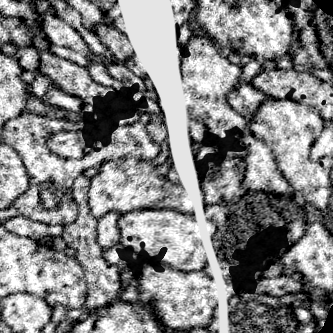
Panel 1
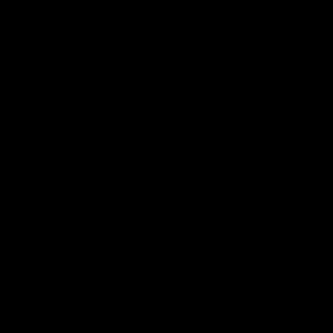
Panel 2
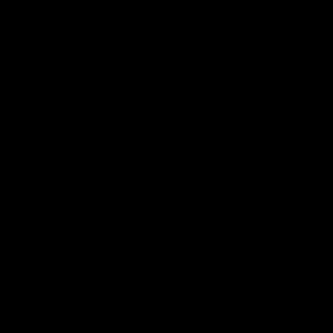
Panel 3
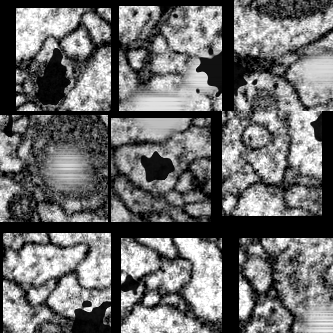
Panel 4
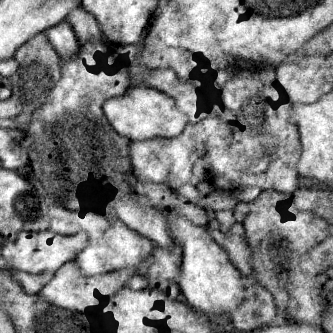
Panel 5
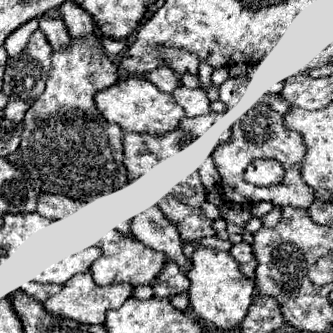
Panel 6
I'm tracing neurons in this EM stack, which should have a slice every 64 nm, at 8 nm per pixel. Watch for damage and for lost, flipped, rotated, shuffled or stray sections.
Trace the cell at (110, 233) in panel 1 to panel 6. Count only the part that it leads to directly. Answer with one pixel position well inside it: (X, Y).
(195, 102)

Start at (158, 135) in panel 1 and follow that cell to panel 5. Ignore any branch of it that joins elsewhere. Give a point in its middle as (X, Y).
(167, 161)

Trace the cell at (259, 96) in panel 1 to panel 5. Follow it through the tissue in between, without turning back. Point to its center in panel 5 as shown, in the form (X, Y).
(164, 265)

